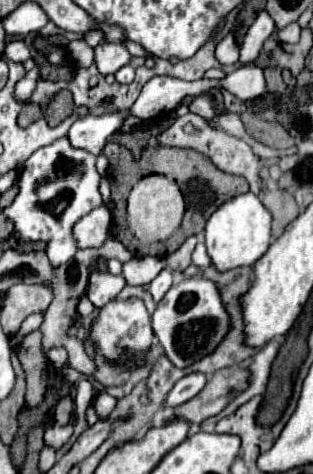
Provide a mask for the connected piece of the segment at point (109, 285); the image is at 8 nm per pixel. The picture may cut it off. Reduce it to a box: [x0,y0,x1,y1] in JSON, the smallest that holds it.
[86,264,126,308]

